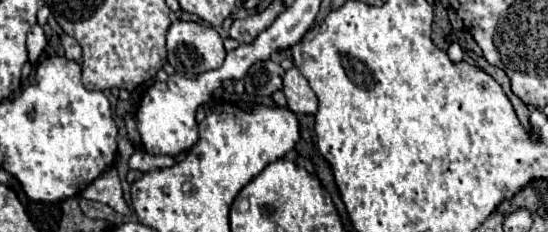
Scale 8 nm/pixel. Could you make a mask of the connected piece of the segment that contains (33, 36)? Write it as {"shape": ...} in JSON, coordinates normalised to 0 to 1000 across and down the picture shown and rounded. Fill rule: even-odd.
{"shape":[[[62,108],[62,116],[51,134],[51,177],[47,177],[47,194],[51,194],[51,237],[55,237],[55,263],[58,263],[58,272],[69,263],[69,246],[77,237],[84,185],[88,185],[88,168],[84,168],[80,125],[77,125],[73,108]]]}

